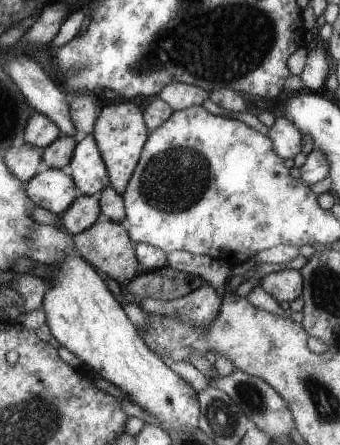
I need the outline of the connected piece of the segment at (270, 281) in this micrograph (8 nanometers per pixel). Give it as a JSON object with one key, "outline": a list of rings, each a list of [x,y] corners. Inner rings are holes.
{"outline":[[[285,269],[280,272],[269,273],[260,279],[260,285],[278,303],[291,303],[298,296],[304,294],[304,277],[299,270]]]}

